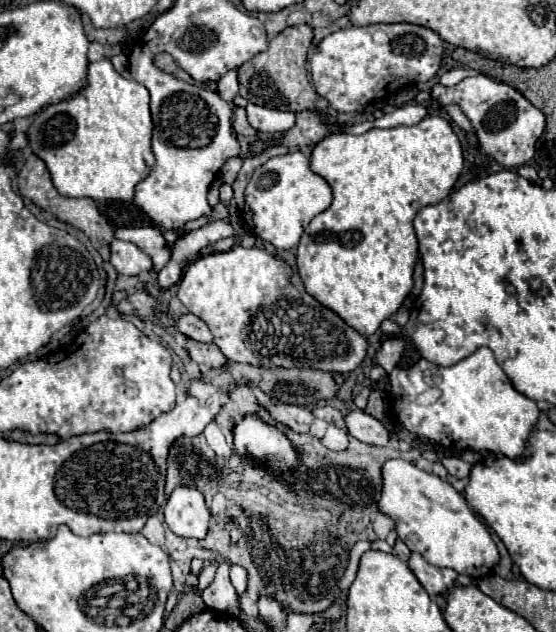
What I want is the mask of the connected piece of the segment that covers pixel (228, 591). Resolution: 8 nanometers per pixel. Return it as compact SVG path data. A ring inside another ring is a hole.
M223 560L219 562L215 580L201 592L201 598L213 610L229 612L233 616L239 614L239 598L235 594L235 588L231 586L231 580L229 580L229 564L227 562L223 562Z

